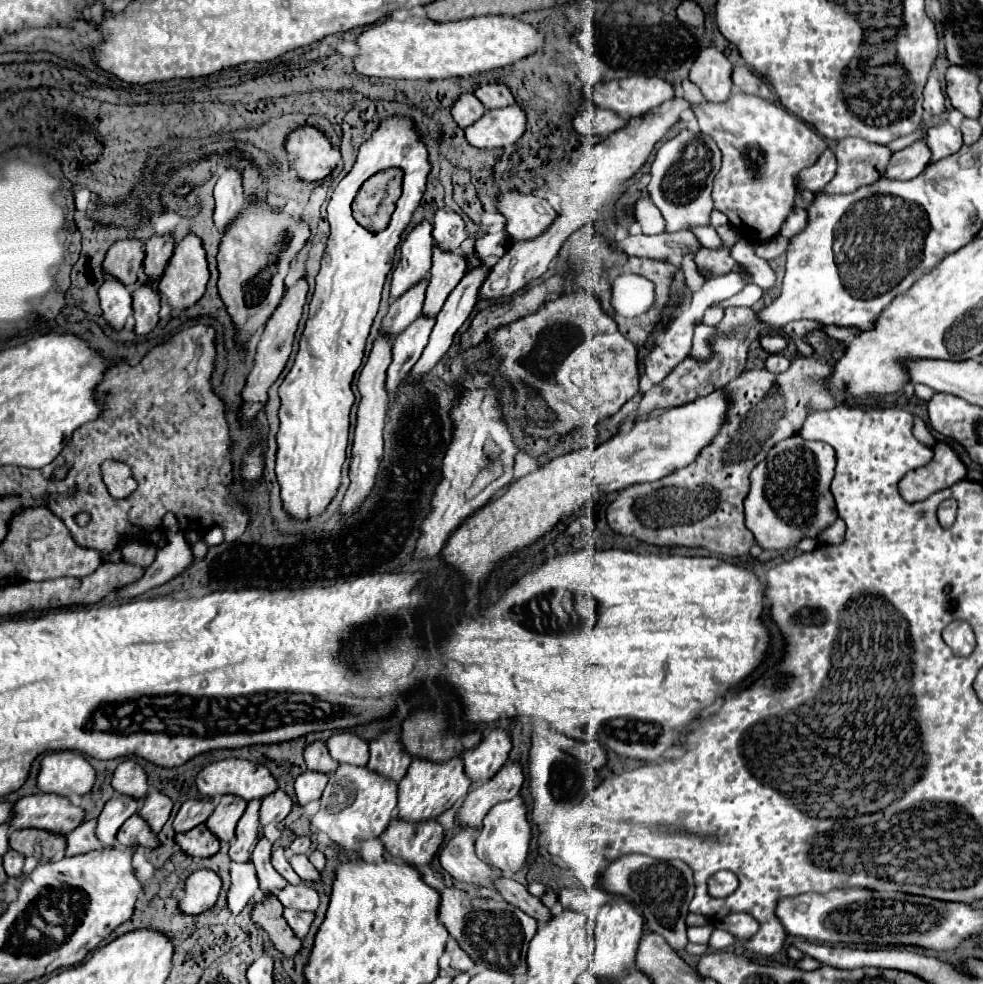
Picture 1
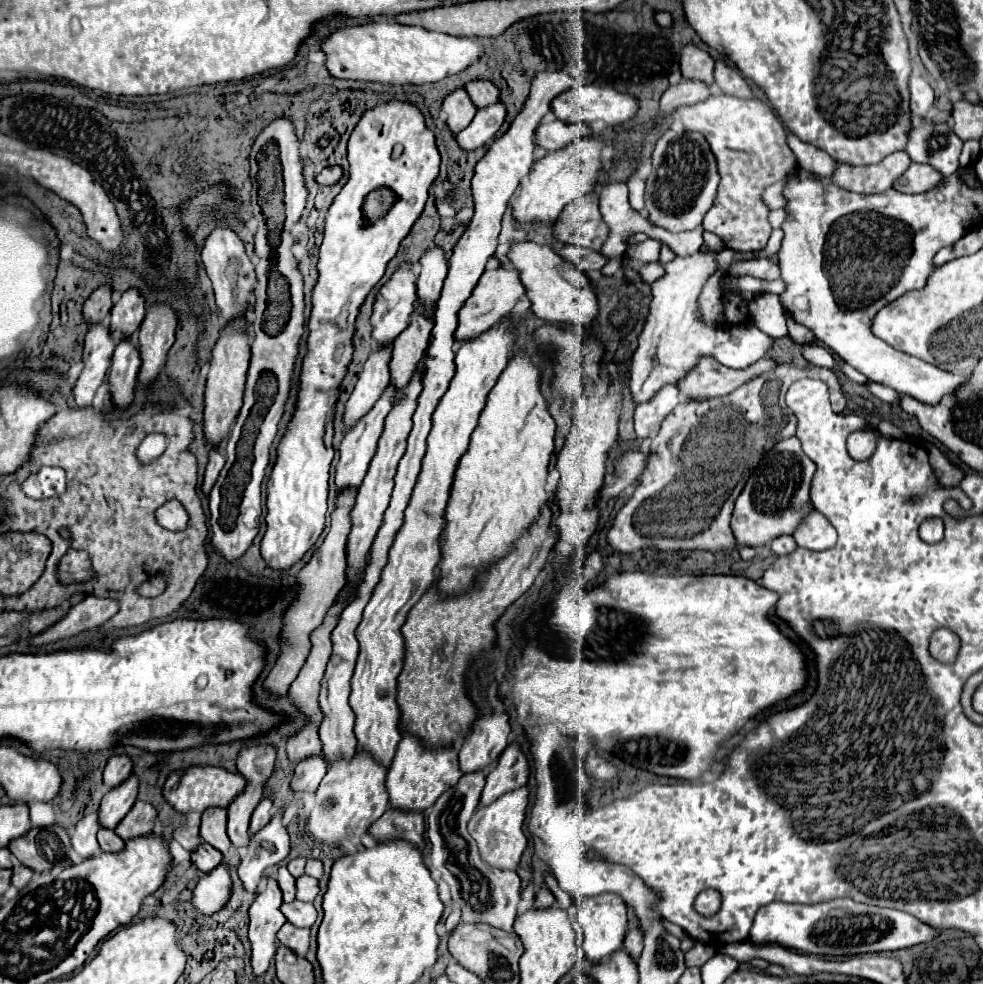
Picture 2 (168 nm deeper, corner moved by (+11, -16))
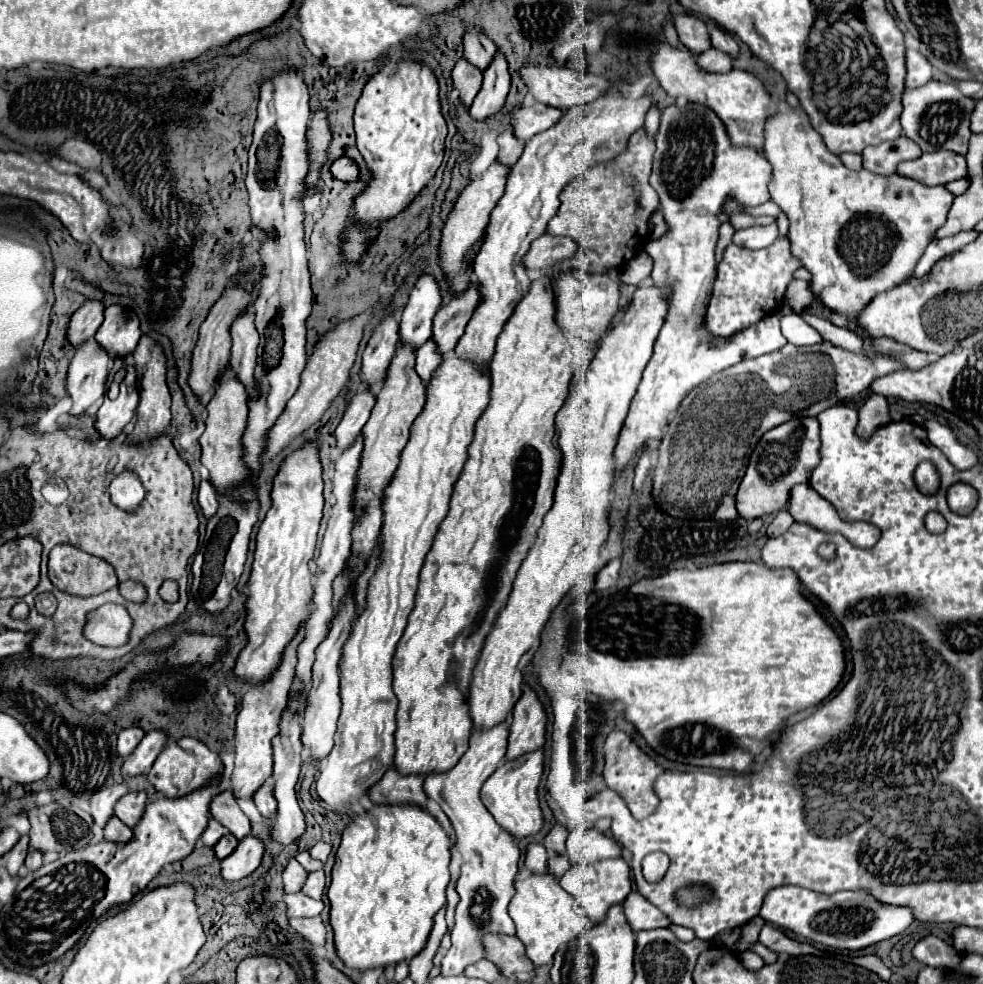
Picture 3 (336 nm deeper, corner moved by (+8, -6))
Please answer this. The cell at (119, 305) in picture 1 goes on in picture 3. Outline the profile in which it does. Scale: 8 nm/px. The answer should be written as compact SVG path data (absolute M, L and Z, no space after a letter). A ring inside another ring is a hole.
M95 340L81 344L81 348L75 352L69 364L65 380L67 394L73 400L69 414L81 416L87 412L89 406L103 400L107 392L109 364L109 354L105 354L105 350L101 350L101 346Z

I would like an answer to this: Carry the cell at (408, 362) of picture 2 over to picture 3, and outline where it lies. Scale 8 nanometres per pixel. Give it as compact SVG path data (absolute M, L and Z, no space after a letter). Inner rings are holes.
M399 346L383 390L377 394L377 402L371 410L371 418L363 426L363 452L361 452L361 470L357 474L357 494L353 494L353 512L359 514L369 502L379 502L385 482L393 476L397 468L399 454L409 440L409 428L413 420L421 414L425 406L425 386L415 372L415 354L409 346Z

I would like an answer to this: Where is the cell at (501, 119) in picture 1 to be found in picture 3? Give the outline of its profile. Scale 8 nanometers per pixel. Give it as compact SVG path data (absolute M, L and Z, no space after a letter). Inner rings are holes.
M499 50L493 56L493 62L489 64L489 70L483 70L483 86L479 94L475 96L473 106L469 108L471 116L475 120L483 120L497 112L509 92L509 70L507 70L507 60L505 54Z

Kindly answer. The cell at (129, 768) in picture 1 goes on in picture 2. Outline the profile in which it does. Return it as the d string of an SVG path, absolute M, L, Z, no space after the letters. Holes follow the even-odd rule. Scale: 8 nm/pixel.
M114 756L108 760L104 770L104 784L106 788L116 788L118 784L126 782L132 774L132 760L128 756Z

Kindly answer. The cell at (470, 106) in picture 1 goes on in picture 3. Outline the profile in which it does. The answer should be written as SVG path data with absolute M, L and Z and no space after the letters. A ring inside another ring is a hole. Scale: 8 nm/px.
M459 58L453 68L453 86L459 88L461 102L467 108L473 104L473 98L481 90L481 82L483 82L483 72L477 70L477 66L469 66L465 58Z

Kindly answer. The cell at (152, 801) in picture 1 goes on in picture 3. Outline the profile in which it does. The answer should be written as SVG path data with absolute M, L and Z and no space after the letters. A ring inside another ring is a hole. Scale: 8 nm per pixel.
M129 792L121 798L121 802L115 804L115 816L123 824L133 828L141 820L145 806L147 806L147 794L145 792Z

